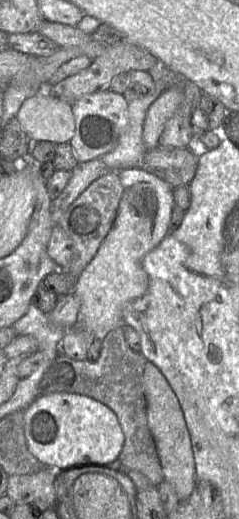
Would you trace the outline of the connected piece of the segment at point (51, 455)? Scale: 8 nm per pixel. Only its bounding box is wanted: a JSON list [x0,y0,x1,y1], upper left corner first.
[24,392,125,469]

